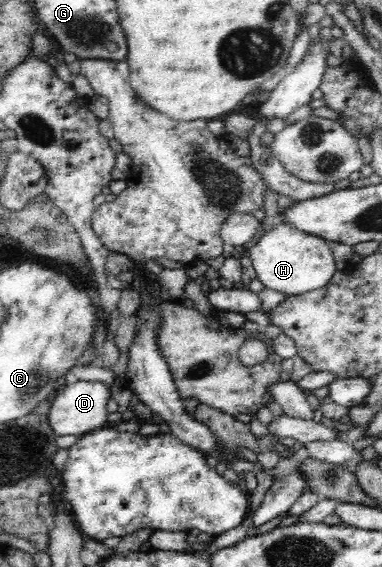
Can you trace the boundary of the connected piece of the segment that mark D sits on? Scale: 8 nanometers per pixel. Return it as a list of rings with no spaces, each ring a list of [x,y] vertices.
[[[79,380],[79,382],[65,384],[64,388],[57,391],[49,411],[48,423],[57,437],[69,436],[69,434],[80,437],[85,432],[93,432],[97,428],[103,428],[105,424],[109,423],[106,404],[110,398],[112,398],[111,391],[104,382]]]

